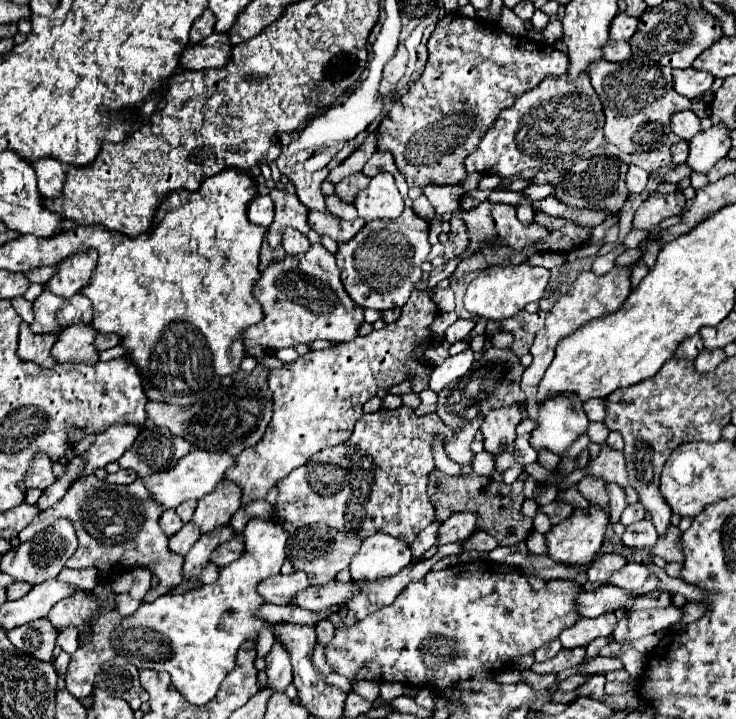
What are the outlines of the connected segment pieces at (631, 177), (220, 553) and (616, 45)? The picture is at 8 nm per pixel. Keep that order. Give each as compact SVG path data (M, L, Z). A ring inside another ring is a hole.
M629 166L627 176L625 176L625 182L627 182L629 192L635 192L635 194L643 192L645 186L647 186L647 178L649 178L649 174L647 174L643 168L639 168L639 166Z
M235 536L233 540L229 540L229 542L225 542L225 544L221 544L217 548L217 552L211 556L211 562L221 568L221 566L231 564L237 558L241 558L243 552L245 552L245 542L243 542L241 536Z
M609 40L609 44L605 44L605 60L609 60L609 62L625 62L629 58L631 58L629 42L613 42L613 40Z

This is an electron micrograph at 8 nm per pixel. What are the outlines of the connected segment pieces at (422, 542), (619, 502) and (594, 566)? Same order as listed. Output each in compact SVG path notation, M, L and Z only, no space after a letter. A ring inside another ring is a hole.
M433 522L429 528L425 528L425 530L417 536L417 540L411 544L411 552L413 552L413 558L415 558L415 560L419 560L431 546L437 544L437 530L439 530L439 526L441 526L441 522Z
M607 484L607 494L609 494L609 504L611 504L611 524L617 524L623 510L627 508L625 490L619 484Z
M621 554L599 556L599 558L595 558L591 562L589 572L587 572L587 578L589 578L589 582L597 582L601 586L607 586L607 584L611 584L609 580L611 580L613 572L621 570L625 564L627 564L627 560Z

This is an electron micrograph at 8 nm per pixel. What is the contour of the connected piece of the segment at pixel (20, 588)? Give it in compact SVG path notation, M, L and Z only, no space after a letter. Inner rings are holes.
M15 582L15 584L7 586L7 600L17 600L17 598L25 596L29 590L31 590L31 586L29 586L29 584L21 584L21 582Z

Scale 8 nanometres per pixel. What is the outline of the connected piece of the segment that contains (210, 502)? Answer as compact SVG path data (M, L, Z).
M225 480L215 488L213 494L199 500L199 506L193 514L193 524L199 526L201 534L213 532L215 528L221 528L229 524L231 516L239 510L241 502L241 490L233 484L225 484Z

